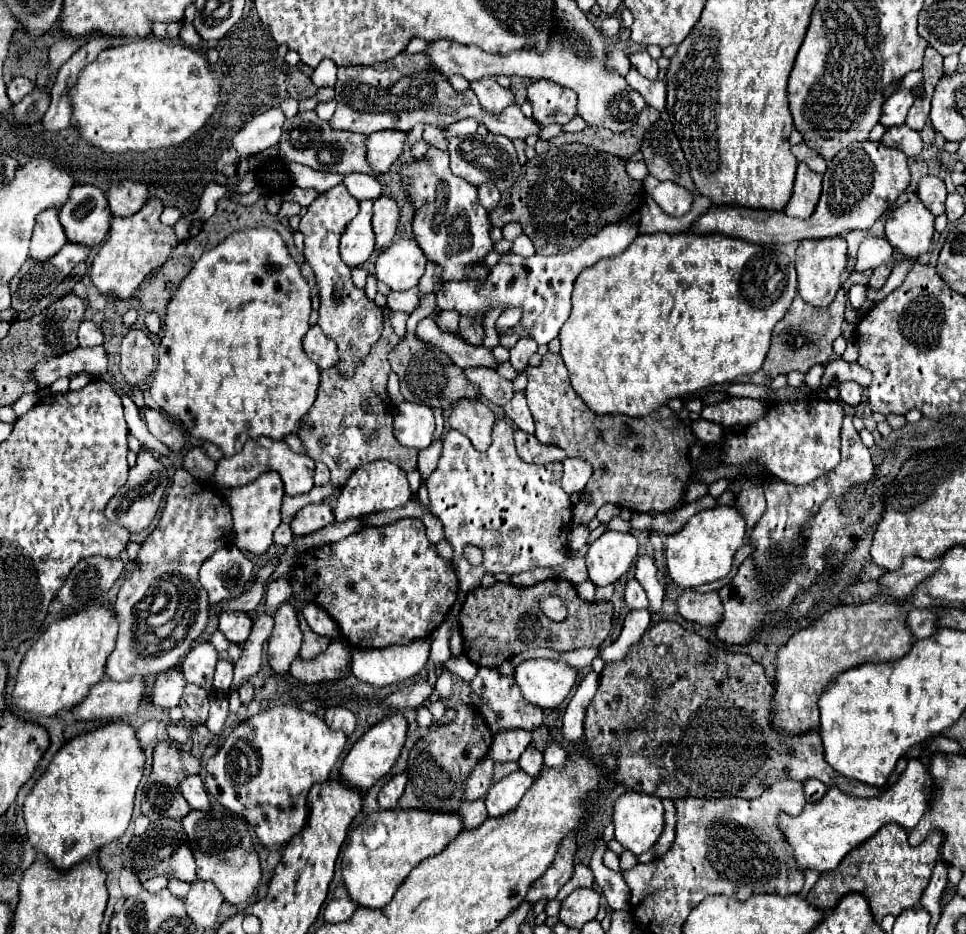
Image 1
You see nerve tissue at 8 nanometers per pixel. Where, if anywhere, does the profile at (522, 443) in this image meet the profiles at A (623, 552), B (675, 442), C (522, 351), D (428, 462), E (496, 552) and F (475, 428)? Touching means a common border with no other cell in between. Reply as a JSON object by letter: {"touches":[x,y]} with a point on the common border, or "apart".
{"A":"apart","B":{"touches":[550,444]},"C":"apart","D":"apart","E":{"touches":[525,460]},"F":"apart"}

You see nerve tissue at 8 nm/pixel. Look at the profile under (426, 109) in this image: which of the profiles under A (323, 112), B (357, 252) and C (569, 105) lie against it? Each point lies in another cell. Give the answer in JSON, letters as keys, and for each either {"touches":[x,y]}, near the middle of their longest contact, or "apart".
{"A":{"touches":[335,108]},"B":"apart","C":{"touches":[537,120]}}

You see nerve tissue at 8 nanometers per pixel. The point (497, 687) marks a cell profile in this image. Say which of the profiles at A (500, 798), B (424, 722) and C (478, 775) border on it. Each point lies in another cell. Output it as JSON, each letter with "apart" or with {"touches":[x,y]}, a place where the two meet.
{"A":"apart","B":"apart","C":"apart"}

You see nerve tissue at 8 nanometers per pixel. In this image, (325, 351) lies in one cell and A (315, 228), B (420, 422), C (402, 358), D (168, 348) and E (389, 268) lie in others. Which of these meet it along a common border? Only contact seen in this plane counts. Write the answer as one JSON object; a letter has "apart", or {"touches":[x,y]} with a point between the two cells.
{"A":{"touches":[331,340]},"B":"apart","C":"apart","D":{"touches":[305,352]},"E":"apart"}

